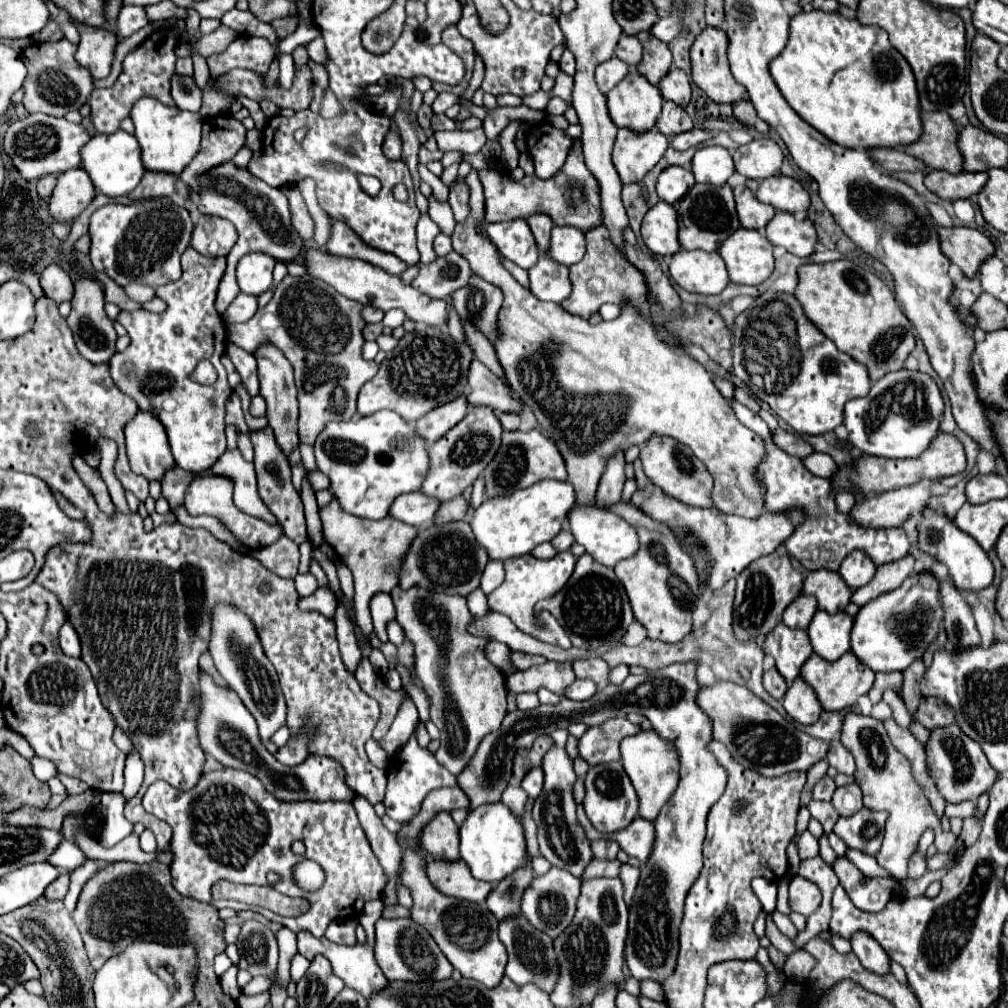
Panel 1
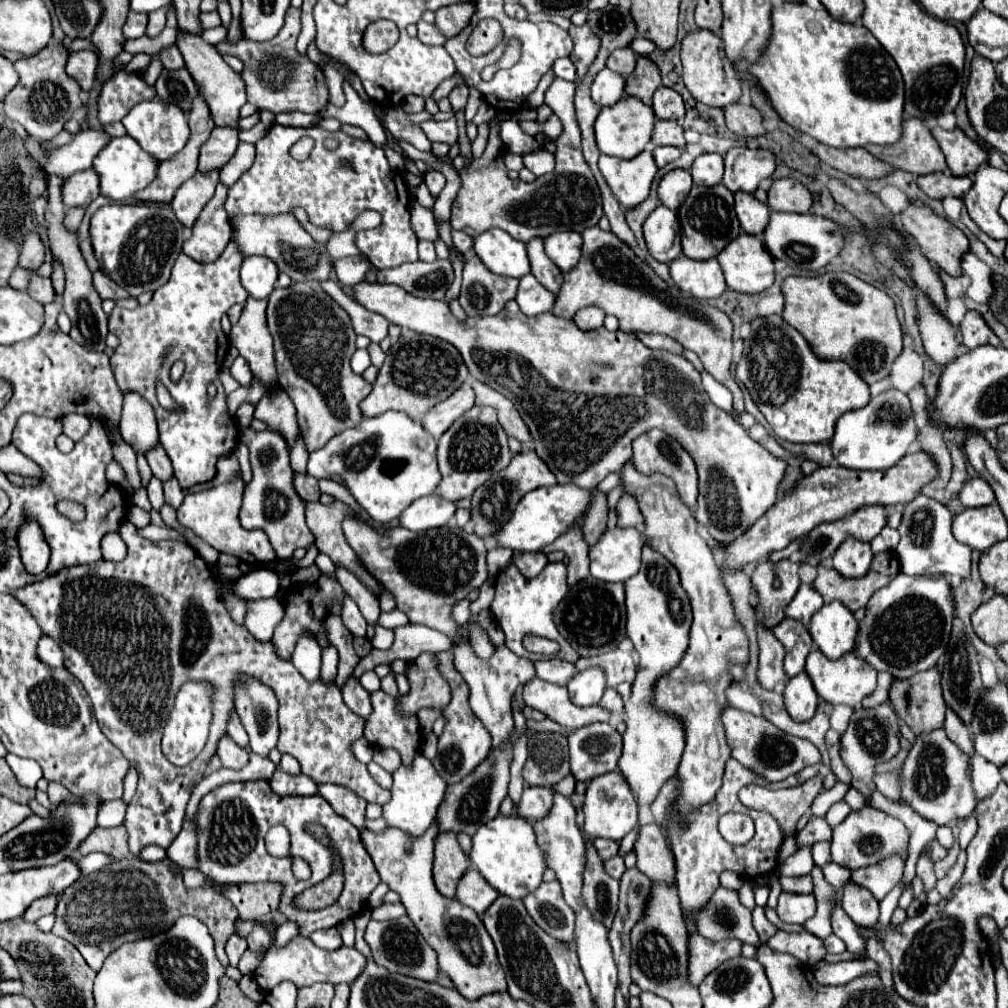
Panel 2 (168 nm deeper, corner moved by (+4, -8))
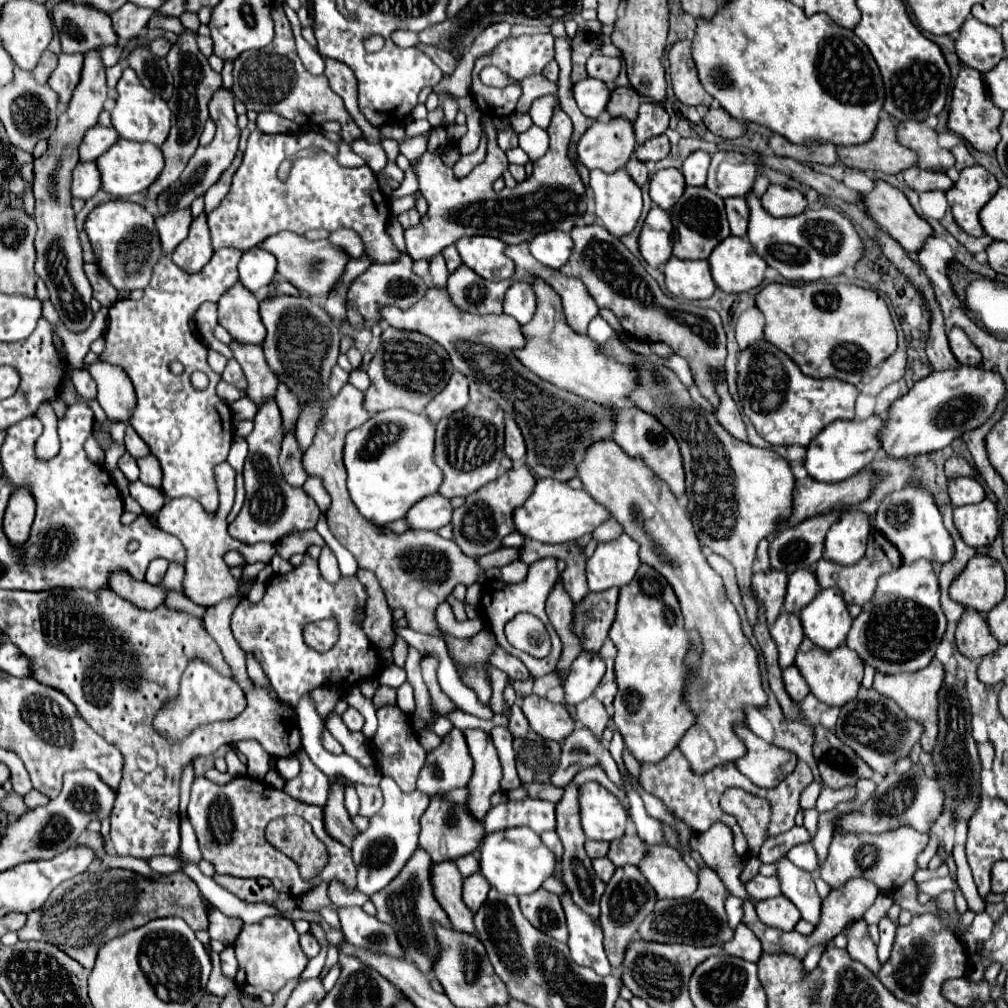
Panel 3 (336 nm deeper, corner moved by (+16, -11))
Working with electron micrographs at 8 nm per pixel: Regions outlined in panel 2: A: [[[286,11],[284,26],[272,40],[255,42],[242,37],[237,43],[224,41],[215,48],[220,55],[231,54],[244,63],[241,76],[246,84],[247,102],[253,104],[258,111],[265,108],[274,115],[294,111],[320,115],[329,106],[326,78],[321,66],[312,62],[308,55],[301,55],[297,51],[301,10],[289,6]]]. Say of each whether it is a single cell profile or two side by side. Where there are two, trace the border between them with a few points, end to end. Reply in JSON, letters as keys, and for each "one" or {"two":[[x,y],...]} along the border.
{"A":"one"}

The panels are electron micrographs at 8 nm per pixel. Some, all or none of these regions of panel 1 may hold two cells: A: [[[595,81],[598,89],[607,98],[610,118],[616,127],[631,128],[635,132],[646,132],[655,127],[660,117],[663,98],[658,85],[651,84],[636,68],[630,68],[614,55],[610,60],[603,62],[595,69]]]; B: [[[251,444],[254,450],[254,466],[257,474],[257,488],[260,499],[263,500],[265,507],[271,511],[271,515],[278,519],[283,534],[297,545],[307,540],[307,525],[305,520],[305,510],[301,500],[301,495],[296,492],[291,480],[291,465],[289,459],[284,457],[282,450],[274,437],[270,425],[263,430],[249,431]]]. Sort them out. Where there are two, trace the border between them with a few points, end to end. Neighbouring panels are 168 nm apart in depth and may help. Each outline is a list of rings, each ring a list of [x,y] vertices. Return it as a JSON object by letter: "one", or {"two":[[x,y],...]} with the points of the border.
{"A":{"two":[[630,68],[618,82],[605,94]]},"B":"one"}

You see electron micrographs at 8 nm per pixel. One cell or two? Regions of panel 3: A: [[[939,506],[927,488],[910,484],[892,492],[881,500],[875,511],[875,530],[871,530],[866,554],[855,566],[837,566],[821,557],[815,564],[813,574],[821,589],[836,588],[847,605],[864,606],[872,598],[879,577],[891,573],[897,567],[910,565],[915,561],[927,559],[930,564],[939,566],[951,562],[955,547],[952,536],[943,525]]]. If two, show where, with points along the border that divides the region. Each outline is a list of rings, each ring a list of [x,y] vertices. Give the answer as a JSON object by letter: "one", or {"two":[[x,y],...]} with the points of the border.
{"A":{"two":[[875,530],[895,548],[903,564]]}}

